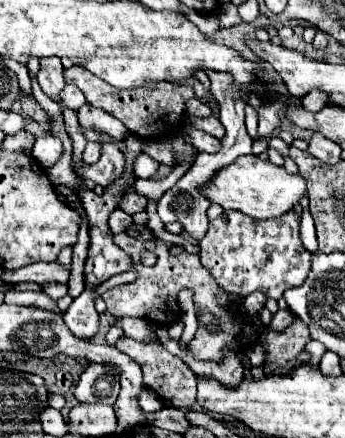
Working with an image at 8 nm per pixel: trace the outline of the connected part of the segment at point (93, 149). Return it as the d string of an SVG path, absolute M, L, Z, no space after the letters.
M89 141L85 151L83 151L83 163L97 163L99 161L99 153L101 153L101 147L97 143Z

